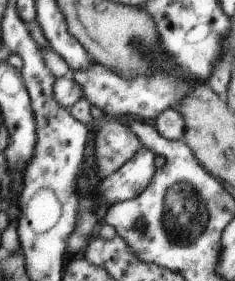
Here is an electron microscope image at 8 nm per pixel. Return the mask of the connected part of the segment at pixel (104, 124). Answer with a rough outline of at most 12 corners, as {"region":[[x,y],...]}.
{"region":[[101,120],[94,158],[103,179],[142,149],[126,123]]}

